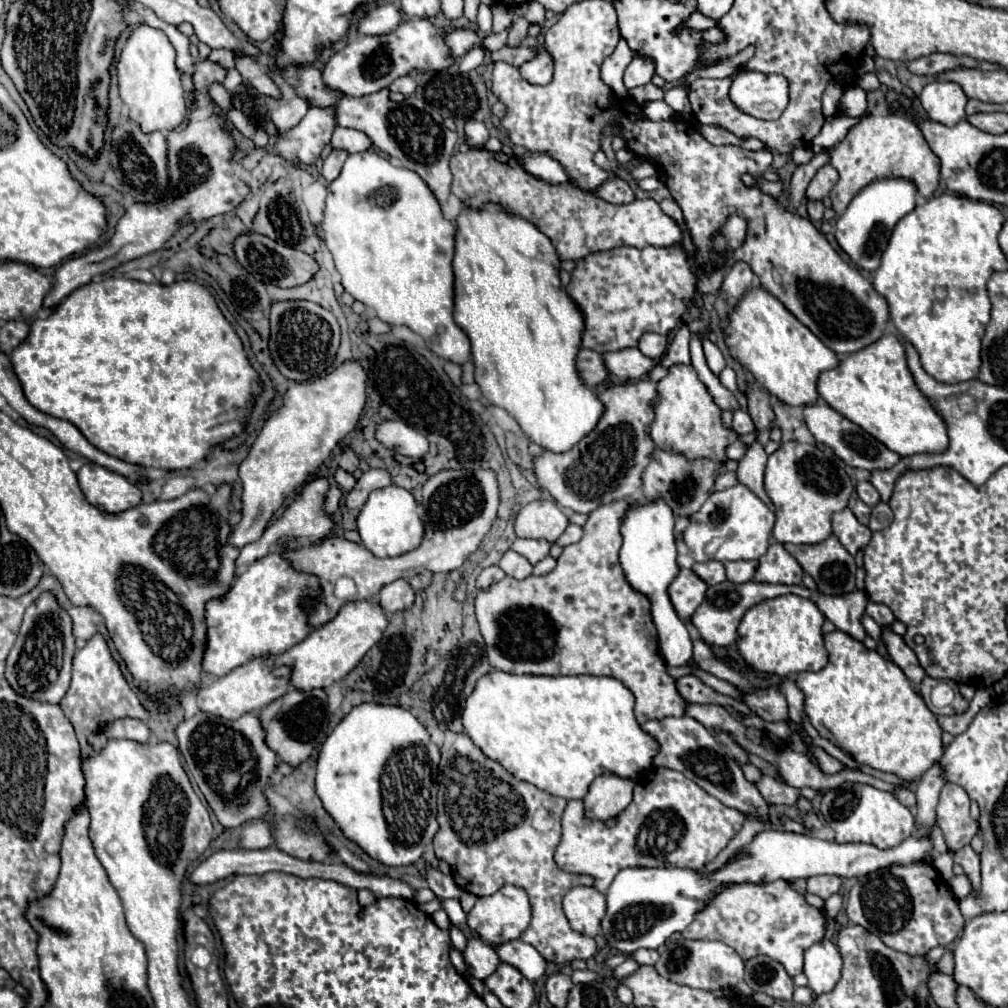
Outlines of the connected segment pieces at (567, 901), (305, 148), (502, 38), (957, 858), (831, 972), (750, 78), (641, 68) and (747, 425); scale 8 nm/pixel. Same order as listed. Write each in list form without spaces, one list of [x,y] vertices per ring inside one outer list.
[[[574,886],[564,896],[564,914],[572,930],[594,938],[606,914],[606,898],[596,888]]]
[[[310,106],[308,114],[300,120],[296,128],[292,128],[286,138],[298,142],[298,158],[302,164],[314,162],[324,144],[330,140],[332,130],[336,128],[336,106]]]
[[[510,27],[504,30],[502,33],[491,33],[486,35],[482,41],[482,47],[489,52],[494,52],[502,48],[507,44],[508,32]]]
[[[964,846],[962,850],[954,852],[954,862],[964,868],[964,872],[968,874],[968,878],[972,882],[972,888],[978,890],[978,886],[980,886],[980,856],[972,850],[972,846]]]
[[[820,940],[810,946],[804,954],[804,974],[808,976],[808,986],[814,994],[824,994],[836,986],[840,980],[842,956],[838,946],[830,940]]]
[[[738,68],[738,74],[732,82],[732,90],[730,90],[730,98],[732,102],[746,114],[752,114],[754,118],[762,118],[762,120],[776,120],[780,118],[780,114],[786,108],[786,98],[788,98],[788,86],[786,86],[786,78],[780,74],[760,74],[760,72],[740,72],[742,68]]]
[[[636,56],[628,64],[628,68],[624,72],[624,84],[626,84],[628,90],[632,90],[636,86],[644,86],[644,84],[648,84],[652,80],[654,72],[656,72],[656,66],[654,66],[652,58],[648,58],[648,56]]]
[[[734,410],[732,428],[734,428],[734,432],[740,434],[740,436],[744,436],[744,434],[754,434],[754,432],[756,432],[752,418],[750,418],[748,412],[744,412],[744,410]]]

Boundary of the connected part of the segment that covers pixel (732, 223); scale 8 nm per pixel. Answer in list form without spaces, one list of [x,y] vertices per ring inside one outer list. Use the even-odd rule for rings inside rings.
[[[732,214],[732,218],[728,218],[724,228],[714,238],[714,250],[718,254],[722,254],[726,248],[734,250],[736,246],[740,246],[740,242],[744,242],[744,234],[746,234],[746,222],[744,222],[744,218]]]

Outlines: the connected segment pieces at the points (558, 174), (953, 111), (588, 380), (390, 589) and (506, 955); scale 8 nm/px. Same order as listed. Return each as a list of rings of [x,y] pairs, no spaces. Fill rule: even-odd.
[[[522,152],[520,156],[522,156],[524,170],[530,172],[532,176],[542,178],[542,180],[552,182],[552,184],[568,182],[568,174],[554,158],[546,156],[546,154],[530,154],[530,152]]]
[[[932,80],[924,86],[920,94],[920,102],[930,120],[944,126],[956,126],[966,116],[964,106],[968,98],[956,82]]]
[[[580,348],[578,356],[576,356],[576,368],[578,368],[578,374],[584,380],[584,384],[590,386],[590,388],[598,386],[608,376],[608,372],[606,372],[606,368],[602,364],[602,356],[598,352],[594,352],[594,350]]]
[[[394,580],[384,584],[378,592],[378,604],[388,612],[398,612],[410,608],[414,602],[414,590],[406,580]]]
[[[522,940],[506,942],[506,944],[498,946],[496,952],[498,952],[500,960],[518,968],[530,982],[538,980],[546,970],[546,960],[540,956],[540,952]]]

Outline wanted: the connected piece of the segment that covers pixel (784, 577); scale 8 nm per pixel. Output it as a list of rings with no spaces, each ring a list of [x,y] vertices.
[[[780,542],[770,544],[768,552],[758,560],[758,570],[754,580],[768,584],[802,584],[804,570],[798,560],[786,552]]]

